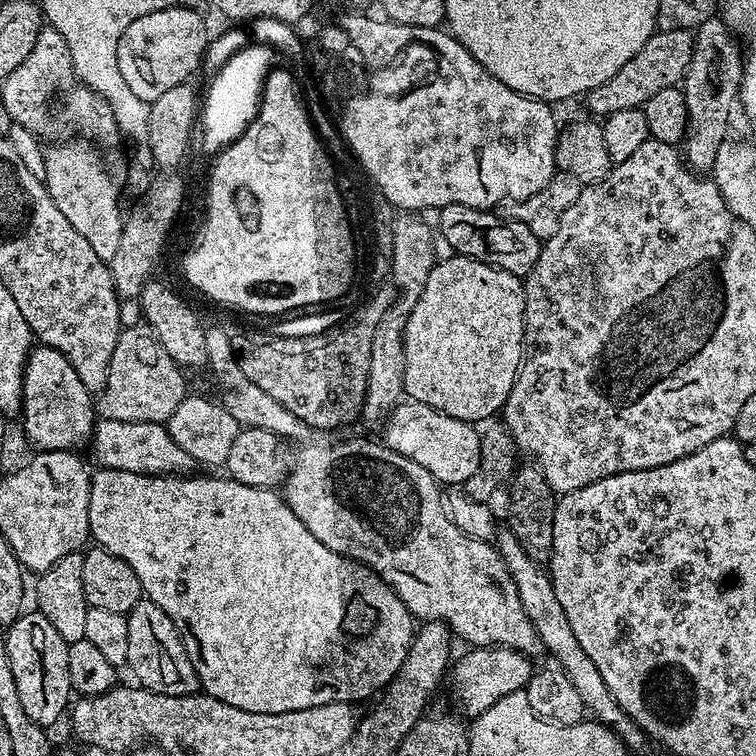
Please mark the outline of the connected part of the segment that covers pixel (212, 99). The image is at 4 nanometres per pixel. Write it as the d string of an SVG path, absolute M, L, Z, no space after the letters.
M249 44L241 49L236 54L232 55L225 66L218 70L217 75L211 79L211 86L208 90L206 104L202 106L202 117L200 120L202 132L202 144L209 155L214 156L226 146L232 144L240 137L248 128L250 122L256 117L257 110L260 106L260 95L263 92L264 80L271 72L275 65L274 57L276 57L275 50L270 46Z

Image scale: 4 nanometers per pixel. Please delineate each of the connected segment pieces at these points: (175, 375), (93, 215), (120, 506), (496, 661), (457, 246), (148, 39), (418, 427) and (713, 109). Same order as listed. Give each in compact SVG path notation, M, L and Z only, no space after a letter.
M137 322L133 328L125 327L114 346L114 354L110 354L106 386L98 393L99 419L164 424L186 395L183 375L180 365L166 354L162 342L158 342L147 324Z
M81 138L56 142L49 148L52 149L44 156L42 179L50 198L54 198L54 206L58 206L66 222L70 222L70 226L90 242L98 258L105 262L112 260L118 251L118 238L122 238L125 217L120 216L120 192L111 174L100 165L97 149Z
M100 468L91 473L90 479L90 506L88 507L88 531L91 539L95 541L99 547L106 549L110 554L114 554L118 558L122 558L122 562L126 562L126 566L130 566L130 570L134 570L134 574L138 574L138 582L142 586L144 596L157 604L160 609L166 613L174 622L174 626L180 631L182 642L186 646L186 654L190 658L190 662L194 666L194 670L200 679L200 687L207 695L218 698L222 702L230 702L230 706L238 706L238 710L250 710L251 712L261 712L262 714L282 714L290 710L306 710L310 706L322 706L330 702L361 702L368 695L379 693L392 679L396 676L396 671L402 666L402 662L406 658L406 654L412 645L412 637L414 635L414 617L406 610L406 606L394 594L394 590L382 579L378 574L371 572L364 564L359 564L356 560L351 560L345 556L339 556L334 550L330 550L330 546L322 546L322 542L318 542L318 538L314 538L314 534L310 534L310 530L306 530L306 526L302 526L302 522L288 504L285 504L281 493L271 488L255 488L254 486L246 486L242 482L220 476L200 476L201 474L193 474L190 476L143 476L142 474L130 474L126 470L110 470L109 468Z
M473 647L466 651L465 656L457 655L450 668L450 680L452 676L452 696L456 699L456 704L461 708L461 713L466 712L470 718L481 716L490 706L498 702L499 698L506 694L519 692L525 689L527 682L534 673L533 661L519 651L503 647Z
M451 204L439 209L439 239L441 241L444 239L452 247L451 251L455 255L468 256L472 260L501 268L510 274L523 278L538 262L542 241L527 226L522 226L522 222L514 222L500 214L495 216L496 214L492 210L471 208L461 204Z
M177 6L163 8L142 18L134 18L126 26L126 34L118 42L118 70L138 98L149 102L162 98L173 86L189 83L204 61L210 43L208 24L203 11Z
M406 400L397 404L385 420L382 431L382 442L388 448L429 470L441 485L460 486L480 465L480 443L475 427L467 420L450 418L425 403Z
M719 15L711 16L694 32L694 49L690 66L686 70L682 81L682 91L686 98L686 110L688 111L688 130L682 141L682 155L689 168L697 174L711 173L714 166L714 158L718 158L718 146L729 139L728 123L732 120L732 107L735 109L740 95L740 82L744 77L745 53L742 44L731 36L729 25Z

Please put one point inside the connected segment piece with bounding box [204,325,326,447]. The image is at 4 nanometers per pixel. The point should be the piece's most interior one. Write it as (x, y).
(251, 407)

